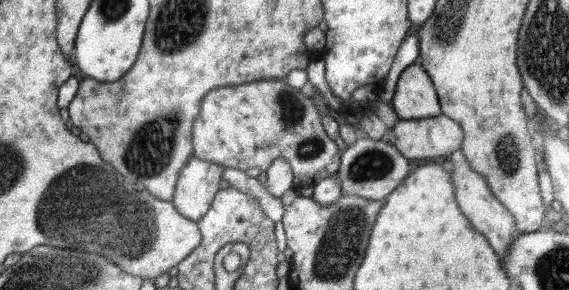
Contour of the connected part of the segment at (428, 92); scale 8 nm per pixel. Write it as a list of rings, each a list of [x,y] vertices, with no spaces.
[[[418,62],[402,71],[392,97],[391,105],[400,120],[432,118],[441,114],[438,93]]]

